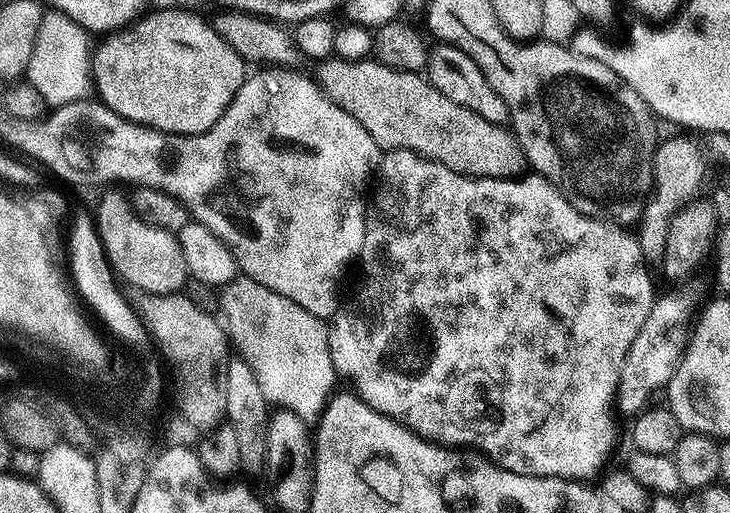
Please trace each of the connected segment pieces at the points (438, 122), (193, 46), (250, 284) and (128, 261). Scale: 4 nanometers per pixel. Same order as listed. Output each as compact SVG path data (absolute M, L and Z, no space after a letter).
M329 58L317 68L320 69L314 73L314 79L320 91L346 110L382 150L410 150L428 160L437 160L459 176L510 180L525 171L524 151L505 125L486 122L474 110L450 102L419 72L403 72L375 58Z
M164 8L161 12L150 12L141 15L139 19L129 24L128 27L105 35L101 39L104 41L97 48L95 45L94 51L90 56L94 92L100 95L97 97L105 106L118 112L123 120L130 120L133 124L142 124L146 128L155 128L158 132L168 132L172 136L200 136L206 130L210 130L210 126L214 126L214 122L218 122L218 118L222 118L226 106L230 106L234 94L238 94L238 90L244 85L246 61L211 28L211 25L206 20L203 21L200 17L194 16L190 12L183 12L180 8Z
M247 278L224 285L222 316L231 343L258 374L258 384L269 405L286 408L306 422L319 418L338 381L329 325L302 310L298 302L290 302L290 298Z
M108 190L96 204L95 226L101 244L115 275L137 293L170 294L180 292L189 283L186 254L182 254L177 233L150 224L136 210L136 205L124 192Z

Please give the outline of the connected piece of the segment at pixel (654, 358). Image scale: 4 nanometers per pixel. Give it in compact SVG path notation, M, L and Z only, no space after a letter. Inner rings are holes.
M663 296L653 303L650 314L646 314L646 322L642 322L642 330L638 330L638 338L634 338L634 346L630 346L626 362L622 362L622 374L614 404L617 409L620 407L628 418L635 417L648 407L648 399L650 394L654 394L654 390L667 388L684 356L684 348L688 345L694 312L684 308L682 301Z

